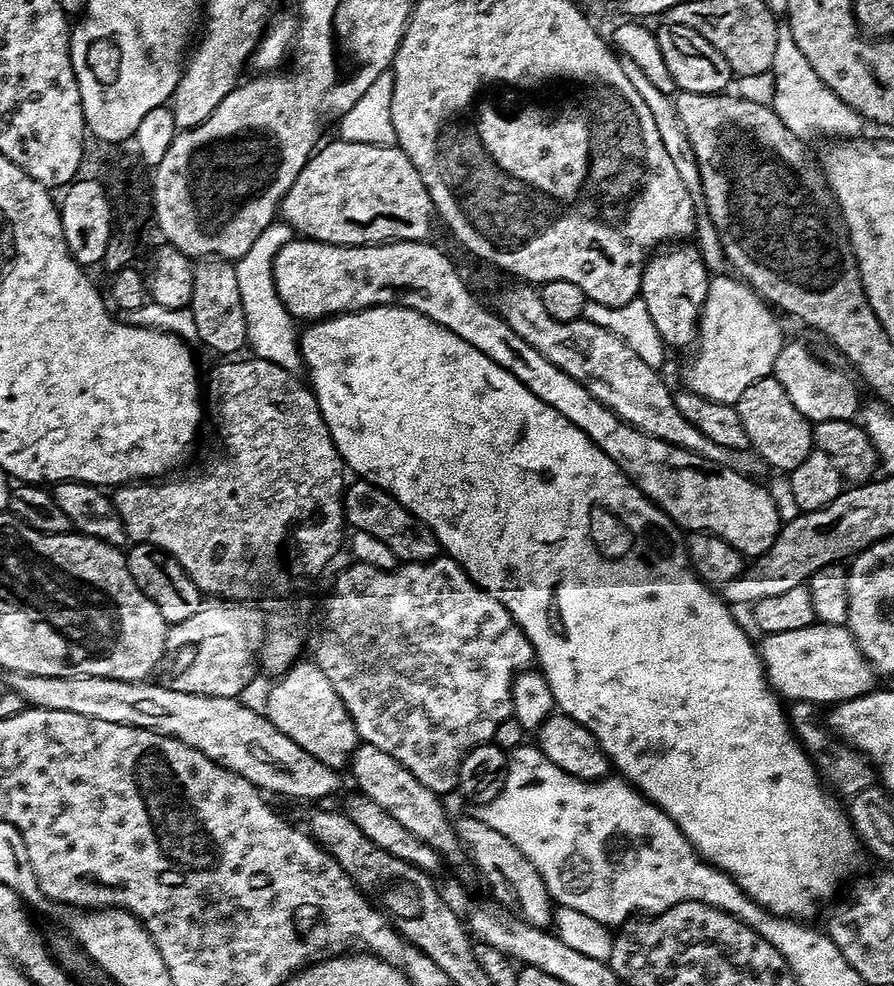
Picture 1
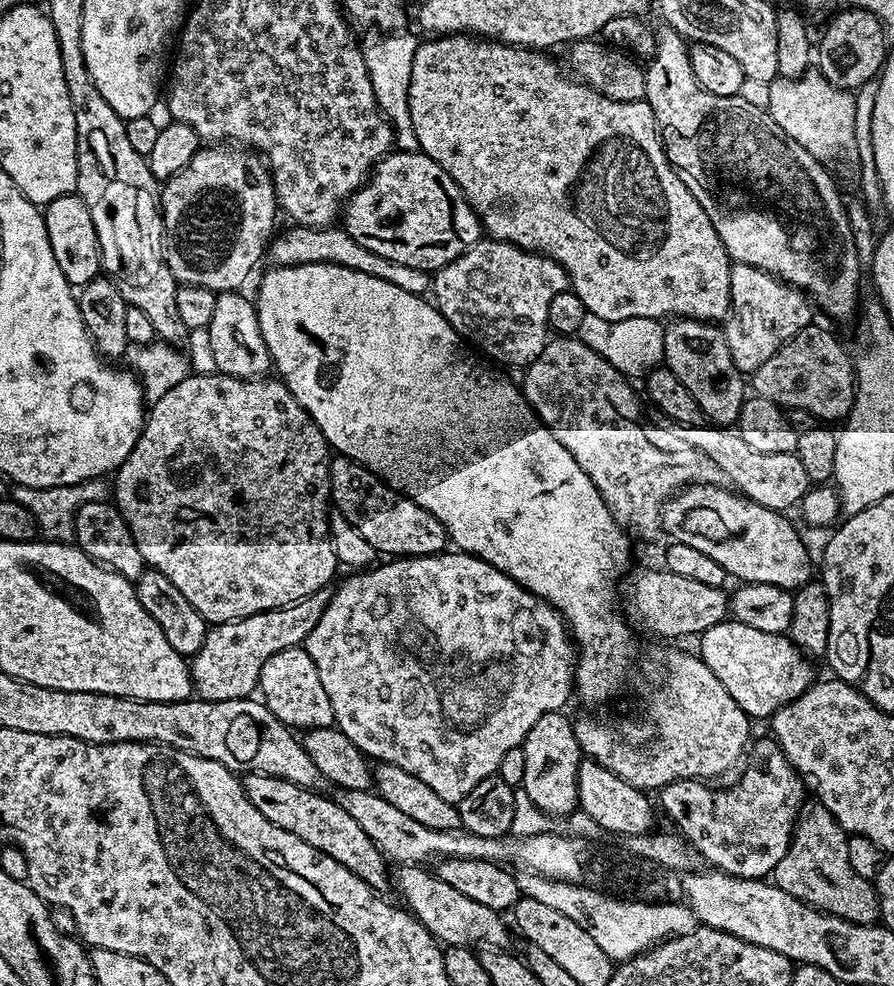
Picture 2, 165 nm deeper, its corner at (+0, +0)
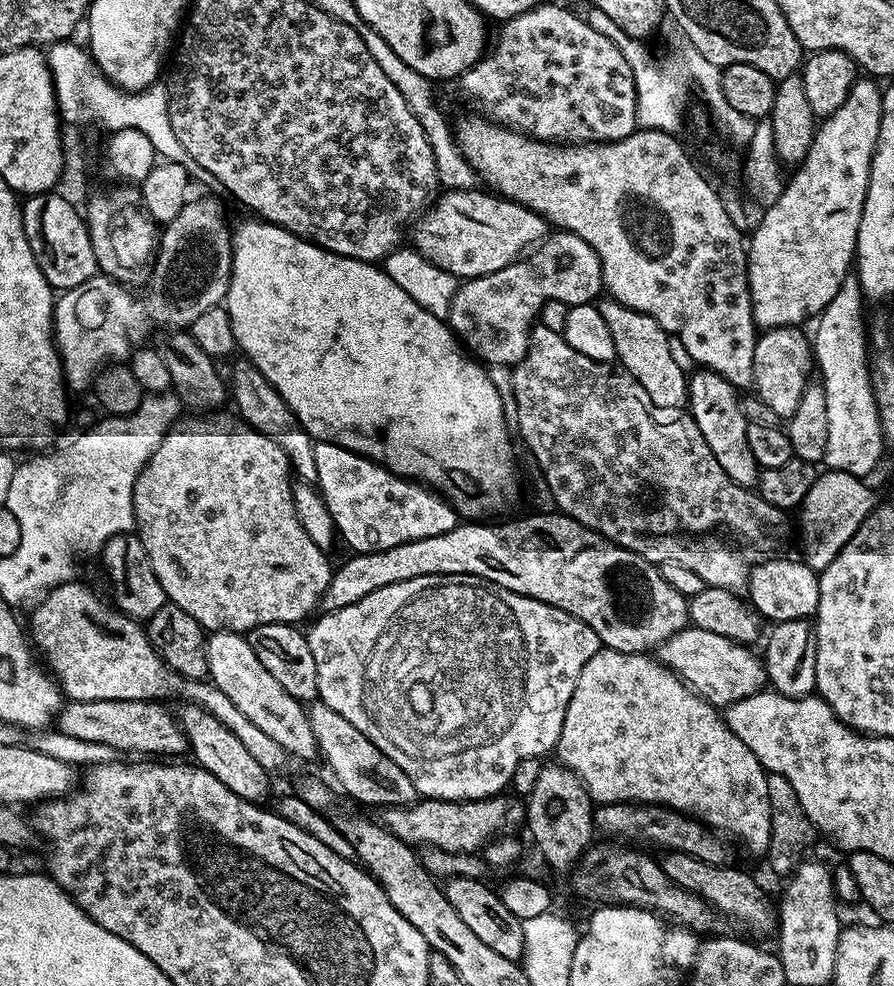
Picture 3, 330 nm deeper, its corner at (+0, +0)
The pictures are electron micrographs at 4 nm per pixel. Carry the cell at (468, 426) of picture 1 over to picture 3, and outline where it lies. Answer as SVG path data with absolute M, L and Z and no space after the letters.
M259 218L248 219L252 220L237 228L235 225L232 232L232 277L228 283L226 307L236 347L264 375L266 382L270 382L270 386L282 394L286 406L290 406L300 425L312 435L313 441L325 440L337 444L360 456L370 457L398 476L407 476L409 480L431 486L447 499L461 517L484 518L487 512L502 507L504 500L510 499L519 490L520 484L516 481L516 452L512 449L512 436L508 433L510 420L504 415L504 403L498 394L498 386L494 386L488 377L488 368L477 363L461 347L457 335L441 317L418 306L418 302L414 302L414 298L410 298L410 294L406 294L406 290L402 290L394 278L384 273L383 267L320 248L311 240L304 240L293 232L279 228L277 224Z

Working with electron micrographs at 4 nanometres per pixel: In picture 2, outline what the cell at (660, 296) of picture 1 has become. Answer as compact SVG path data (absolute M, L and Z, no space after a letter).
M676 318L665 327L665 350L663 363L694 394L705 417L716 426L732 426L739 421L740 411L746 399L745 373L734 366L730 346L723 331L707 320Z

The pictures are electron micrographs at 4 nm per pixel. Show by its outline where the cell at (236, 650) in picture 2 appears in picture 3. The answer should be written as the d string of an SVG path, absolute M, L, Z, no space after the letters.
M537 511L536 516L524 516L521 520L508 520L505 524L484 524L488 522L460 522L446 534L434 534L434 538L418 538L414 542L402 542L402 546L390 546L388 550L357 552L332 573L318 608L321 613L337 612L342 606L382 590L382 586L394 586L394 582L406 582L410 578L422 578L430 574L470 574L491 584L514 590L534 598L543 604L561 608L566 614L581 620L594 634L598 634L605 648L623 652L642 652L659 649L666 638L689 627L688 600L666 578L662 578L659 567L638 553L626 550L621 544L606 539L601 532L582 526L564 512Z

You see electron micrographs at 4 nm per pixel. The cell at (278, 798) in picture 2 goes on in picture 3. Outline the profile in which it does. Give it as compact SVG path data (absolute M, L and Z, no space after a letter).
M184 702L178 707L180 708L175 711L174 715L188 741L190 755L193 756L191 759L199 767L214 774L214 778L218 778L218 782L222 782L226 790L234 790L238 798L249 800L251 804L260 804L263 796L268 792L270 776L262 766L258 766L258 762L254 762L254 757L248 753L246 746L238 739L238 734L222 726L212 714L197 704Z

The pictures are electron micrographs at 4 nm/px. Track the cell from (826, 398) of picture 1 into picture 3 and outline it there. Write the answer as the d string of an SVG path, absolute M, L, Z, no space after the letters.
M799 327L770 328L761 331L754 346L754 374L752 383L755 395L760 397L774 414L787 418L798 410L798 402L808 389L810 377L814 372L813 345L809 337L800 333Z

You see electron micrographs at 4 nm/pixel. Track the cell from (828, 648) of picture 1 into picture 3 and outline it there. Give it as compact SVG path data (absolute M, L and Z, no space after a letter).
M689 626L683 628L678 634L666 638L660 644L658 659L661 664L665 664L666 667L672 669L672 673L680 677L701 698L709 700L710 703L717 706L727 706L738 702L742 698L750 698L765 687L764 661L757 653L755 656L752 651L753 649L749 645L734 642L722 634L710 634L710 630Z

